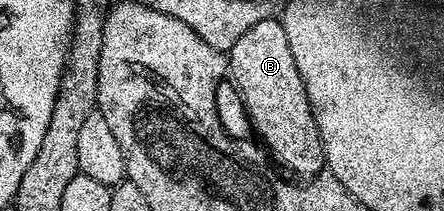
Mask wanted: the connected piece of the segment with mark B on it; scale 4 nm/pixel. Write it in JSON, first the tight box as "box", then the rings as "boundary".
{"box":[229,17,327,179],"boundary":[[[270,17],[256,23],[233,43],[229,50],[229,81],[235,84],[251,121],[263,136],[267,149],[287,169],[292,169],[299,179],[313,179],[324,172],[327,160],[305,95],[305,83],[301,83],[301,71],[289,51],[289,39],[285,39],[282,20]]]}

